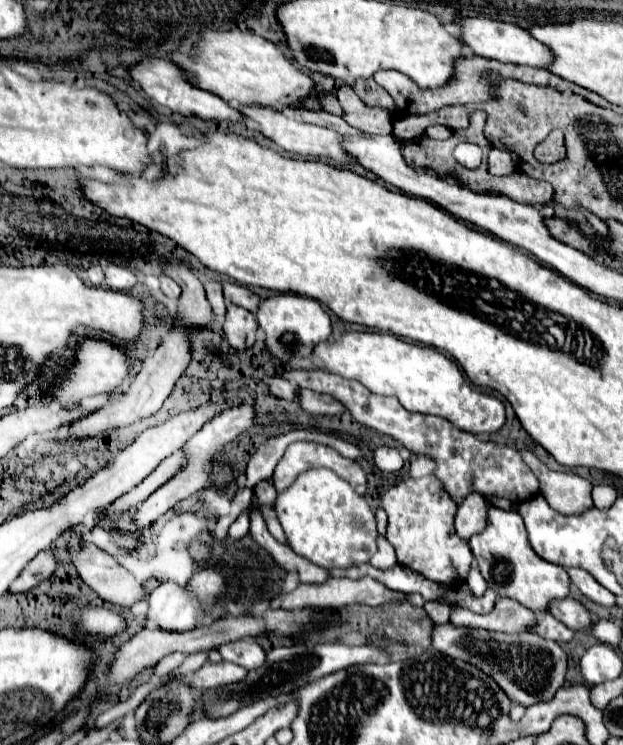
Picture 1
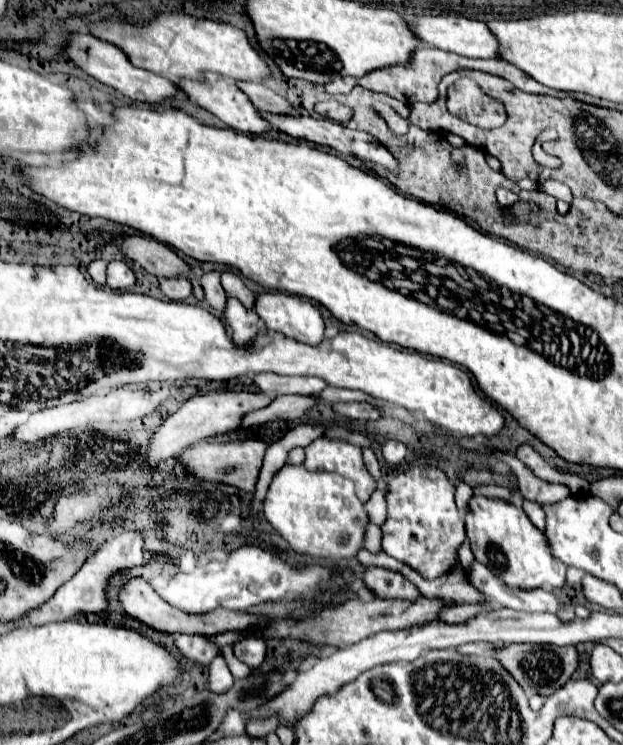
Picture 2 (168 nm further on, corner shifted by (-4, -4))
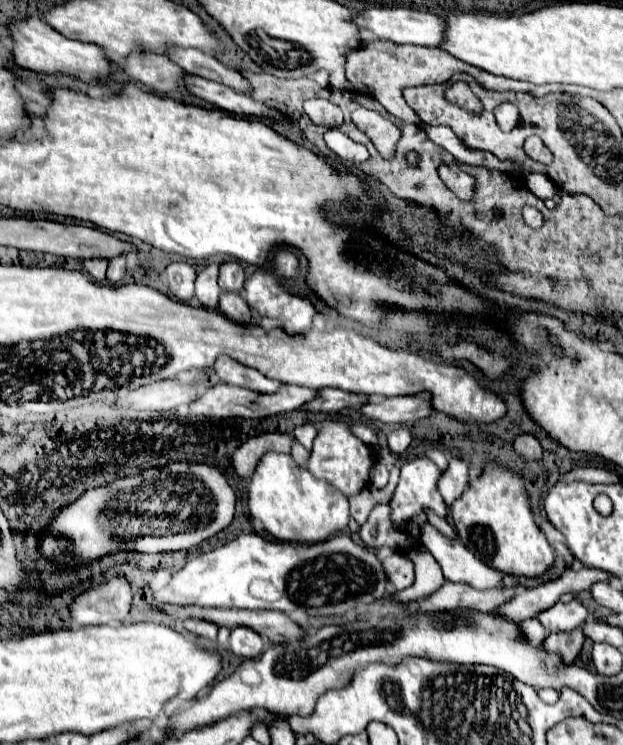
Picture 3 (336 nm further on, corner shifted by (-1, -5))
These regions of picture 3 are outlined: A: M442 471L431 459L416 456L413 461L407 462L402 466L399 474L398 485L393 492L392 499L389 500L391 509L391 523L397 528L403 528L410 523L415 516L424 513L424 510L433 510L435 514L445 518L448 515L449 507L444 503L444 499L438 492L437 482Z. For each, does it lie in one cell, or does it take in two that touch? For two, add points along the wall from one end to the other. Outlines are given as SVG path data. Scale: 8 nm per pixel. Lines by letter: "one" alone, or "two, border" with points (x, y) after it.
A: one

